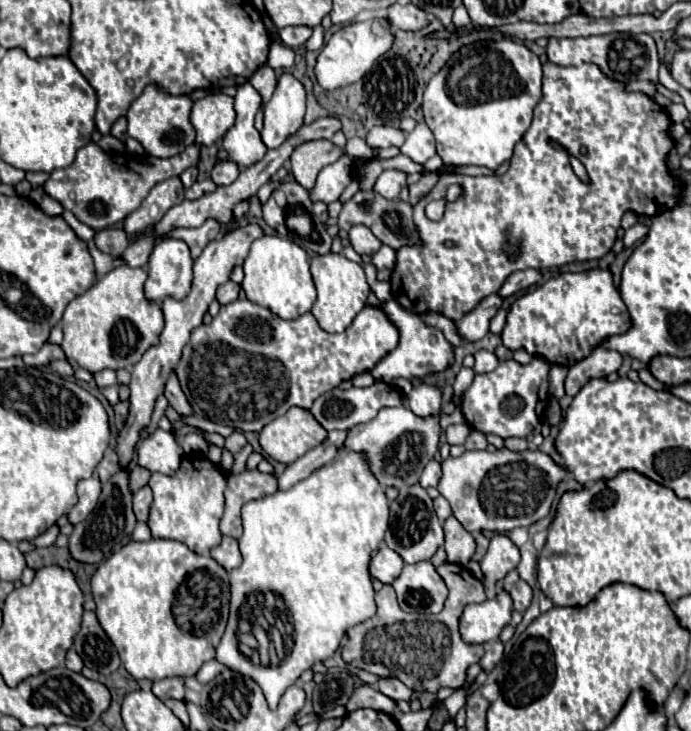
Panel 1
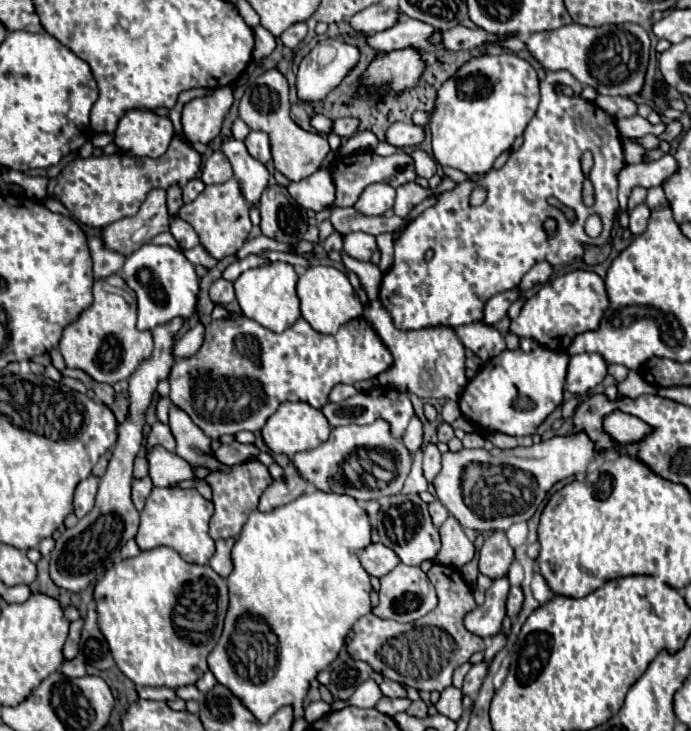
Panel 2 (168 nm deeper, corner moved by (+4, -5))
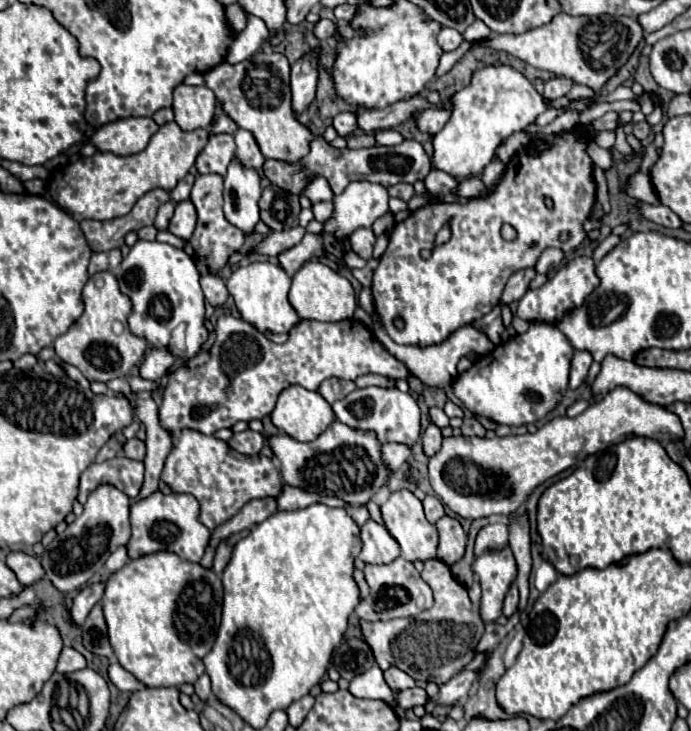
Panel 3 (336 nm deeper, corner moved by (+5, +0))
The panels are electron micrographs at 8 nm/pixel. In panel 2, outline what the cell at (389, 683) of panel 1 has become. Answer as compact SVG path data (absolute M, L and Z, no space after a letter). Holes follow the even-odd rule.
M384 680L384 682L380 684L380 690L382 690L382 694L388 696L388 698L404 698L404 696L406 696L406 690L404 690L398 682L392 682L392 680Z

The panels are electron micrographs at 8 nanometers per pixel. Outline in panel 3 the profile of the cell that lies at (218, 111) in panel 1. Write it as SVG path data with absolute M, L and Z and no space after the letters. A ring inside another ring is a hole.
M181 83L173 91L173 113L175 113L175 123L183 131L195 131L199 127L209 127L213 119L217 99L211 89L205 85L199 87L189 87Z

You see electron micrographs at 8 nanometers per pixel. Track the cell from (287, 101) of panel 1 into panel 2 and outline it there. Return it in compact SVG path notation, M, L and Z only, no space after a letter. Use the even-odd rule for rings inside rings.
M250 132L246 136L246 146L248 146L248 152L258 158L260 162L268 162L272 158L272 152L270 152L270 140L268 140L268 134L266 132Z

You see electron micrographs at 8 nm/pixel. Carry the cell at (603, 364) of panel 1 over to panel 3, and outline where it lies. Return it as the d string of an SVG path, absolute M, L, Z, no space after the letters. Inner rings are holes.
M575 351L573 359L571 359L571 375L569 375L569 389L577 389L585 377L587 377L587 371L593 363L593 357L587 353L587 351Z

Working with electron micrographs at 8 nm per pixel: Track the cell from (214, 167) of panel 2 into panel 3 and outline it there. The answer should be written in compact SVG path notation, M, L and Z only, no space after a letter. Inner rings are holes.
M221 133L221 135L209 135L207 145L197 155L195 167L199 173L217 173L225 175L229 163L235 155L235 139L233 135Z

